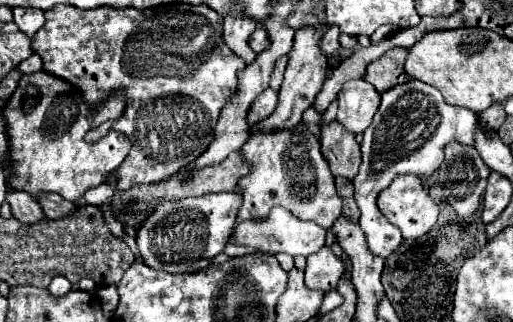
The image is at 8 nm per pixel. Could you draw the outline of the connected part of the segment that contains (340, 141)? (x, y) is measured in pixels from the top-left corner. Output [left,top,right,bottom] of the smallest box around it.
[322,121,360,179]

